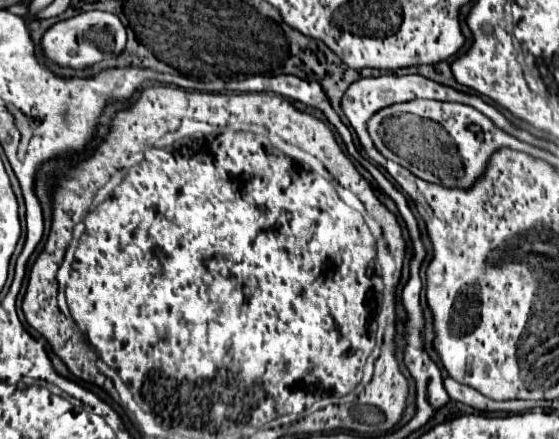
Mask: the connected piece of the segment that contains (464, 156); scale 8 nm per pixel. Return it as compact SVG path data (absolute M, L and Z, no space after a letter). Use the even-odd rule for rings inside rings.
M412 99L388 105L370 117L368 133L374 147L386 159L406 167L424 181L442 183L446 187L470 187L496 149L506 145L522 151L528 145L500 129L474 107L436 99Z

